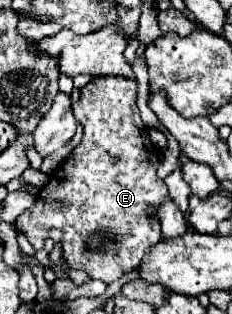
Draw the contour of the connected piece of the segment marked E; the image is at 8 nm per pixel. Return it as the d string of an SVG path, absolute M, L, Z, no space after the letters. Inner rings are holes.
M99 76L95 82L89 82L81 88L81 100L73 104L75 118L83 124L83 138L73 148L69 162L63 162L57 174L49 178L49 182L41 188L35 198L35 204L21 214L21 232L33 244L35 250L41 250L45 240L49 238L49 230L57 228L63 232L63 256L75 270L85 270L93 280L103 280L111 284L119 280L123 274L135 270L143 258L143 254L161 240L161 224L157 218L157 208L161 202L169 200L165 182L157 176L157 166L161 160L161 150L151 144L147 128L139 116L137 104L137 82L121 76ZM153 206L153 214L147 208ZM93 234L103 234L105 250L93 252L89 248L89 240Z

